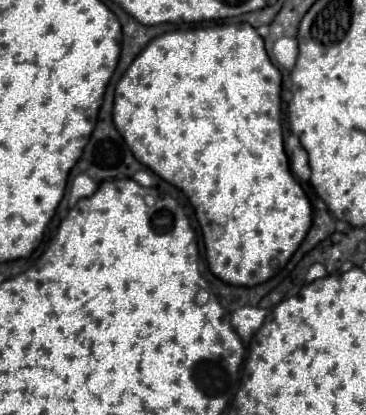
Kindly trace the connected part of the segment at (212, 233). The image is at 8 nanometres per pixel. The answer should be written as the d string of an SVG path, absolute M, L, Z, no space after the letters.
M218 24L218 26L206 26L206 28L188 28L188 30L176 30L162 34L154 38L130 64L126 74L116 86L116 98L114 98L114 124L118 132L122 134L124 142L132 150L134 158L148 166L154 174L158 174L162 180L170 182L172 186L180 188L190 204L194 206L196 218L200 222L200 230L204 236L206 246L206 260L214 276L220 280L232 284L232 286L258 286L274 276L274 270L270 268L270 260L280 254L282 266L292 258L296 248L306 238L310 226L312 226L312 206L308 196L304 194L302 186L294 180L290 172L288 158L284 154L284 142L281 126L281 74L278 68L270 62L264 40L258 36L258 32L250 24Z

